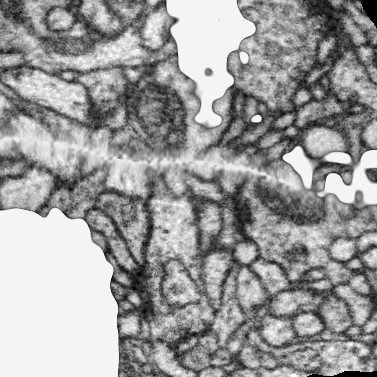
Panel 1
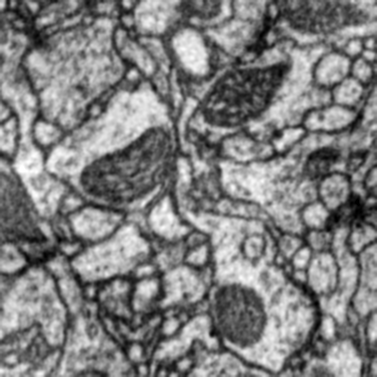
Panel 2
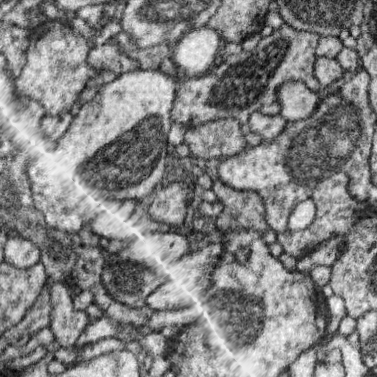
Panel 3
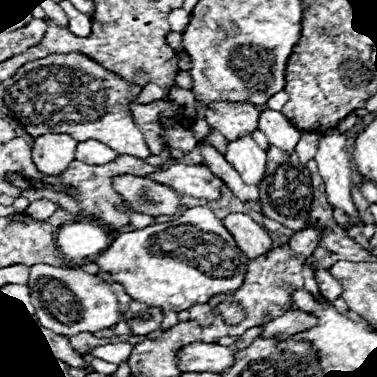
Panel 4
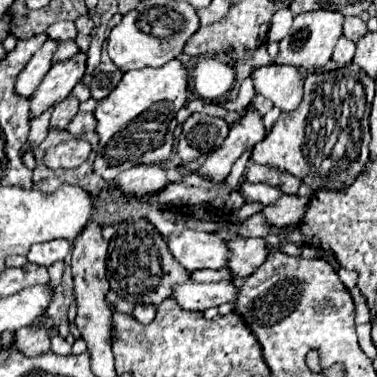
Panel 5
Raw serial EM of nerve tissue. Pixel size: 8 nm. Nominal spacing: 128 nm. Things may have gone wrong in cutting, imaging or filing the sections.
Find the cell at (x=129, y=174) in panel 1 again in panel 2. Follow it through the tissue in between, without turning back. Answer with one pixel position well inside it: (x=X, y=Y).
(x=163, y=219)

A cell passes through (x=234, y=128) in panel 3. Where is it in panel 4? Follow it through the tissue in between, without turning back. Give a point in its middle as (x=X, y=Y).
(x=143, y=194)

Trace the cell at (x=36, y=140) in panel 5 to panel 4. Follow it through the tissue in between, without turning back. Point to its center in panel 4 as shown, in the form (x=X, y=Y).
(x=239, y=341)

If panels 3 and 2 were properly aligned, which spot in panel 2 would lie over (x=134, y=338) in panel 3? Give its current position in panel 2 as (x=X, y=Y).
(x=135, y=342)

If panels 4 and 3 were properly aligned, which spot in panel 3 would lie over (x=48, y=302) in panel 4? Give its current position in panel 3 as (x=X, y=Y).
(x=166, y=2)

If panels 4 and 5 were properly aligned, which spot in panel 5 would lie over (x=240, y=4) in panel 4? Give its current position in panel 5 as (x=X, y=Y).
(x=317, y=336)

